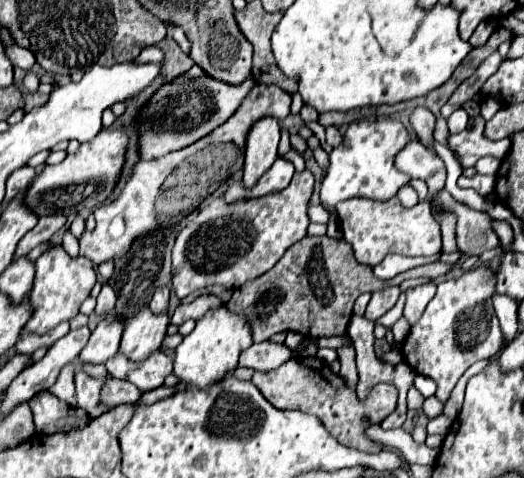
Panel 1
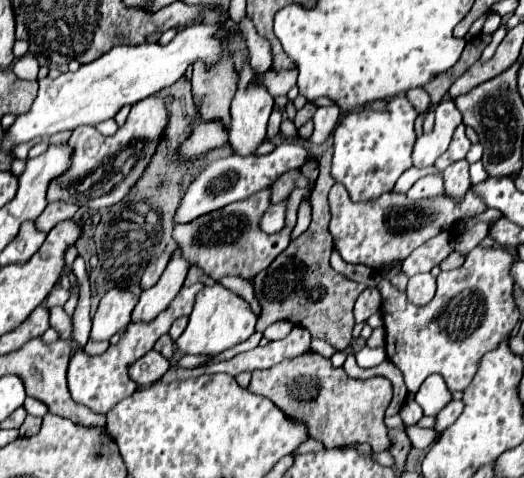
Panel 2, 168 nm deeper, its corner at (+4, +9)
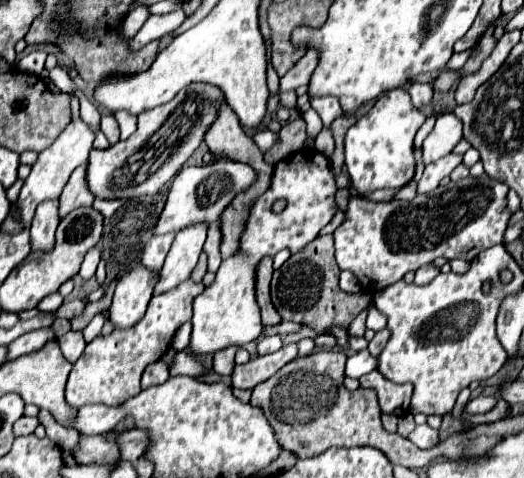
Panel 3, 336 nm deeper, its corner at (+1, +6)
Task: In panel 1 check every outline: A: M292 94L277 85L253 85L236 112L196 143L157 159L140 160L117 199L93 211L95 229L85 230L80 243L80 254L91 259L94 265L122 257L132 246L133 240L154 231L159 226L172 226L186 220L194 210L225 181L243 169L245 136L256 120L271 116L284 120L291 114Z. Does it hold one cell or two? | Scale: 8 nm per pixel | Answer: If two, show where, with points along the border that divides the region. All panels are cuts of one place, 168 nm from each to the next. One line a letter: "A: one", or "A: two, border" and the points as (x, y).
A: one

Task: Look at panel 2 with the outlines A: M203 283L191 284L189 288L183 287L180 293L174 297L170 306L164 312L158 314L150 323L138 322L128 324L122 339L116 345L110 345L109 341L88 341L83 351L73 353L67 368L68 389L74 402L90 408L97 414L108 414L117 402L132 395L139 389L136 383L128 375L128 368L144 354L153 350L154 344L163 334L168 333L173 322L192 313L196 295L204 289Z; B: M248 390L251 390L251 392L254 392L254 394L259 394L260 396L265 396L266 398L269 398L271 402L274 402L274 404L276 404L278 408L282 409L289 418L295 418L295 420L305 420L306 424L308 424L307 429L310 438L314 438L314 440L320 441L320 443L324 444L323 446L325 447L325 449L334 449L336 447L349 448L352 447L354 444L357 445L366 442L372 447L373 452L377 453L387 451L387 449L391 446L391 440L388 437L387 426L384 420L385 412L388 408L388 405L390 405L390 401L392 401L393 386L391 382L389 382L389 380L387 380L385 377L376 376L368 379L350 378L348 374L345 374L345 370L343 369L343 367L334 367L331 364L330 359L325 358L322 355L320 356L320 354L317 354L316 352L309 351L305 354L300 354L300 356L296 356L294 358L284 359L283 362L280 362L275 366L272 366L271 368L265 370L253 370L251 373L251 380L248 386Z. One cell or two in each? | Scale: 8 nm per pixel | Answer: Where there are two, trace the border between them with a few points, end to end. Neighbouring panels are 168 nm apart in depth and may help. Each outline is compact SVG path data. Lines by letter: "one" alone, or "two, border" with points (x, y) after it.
A: two, border (110, 345), (98, 355), (90, 355), (83, 351)
B: one

